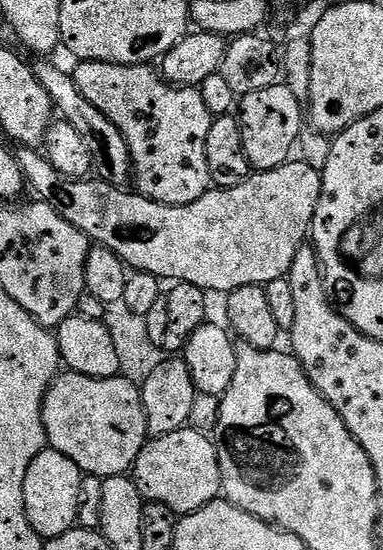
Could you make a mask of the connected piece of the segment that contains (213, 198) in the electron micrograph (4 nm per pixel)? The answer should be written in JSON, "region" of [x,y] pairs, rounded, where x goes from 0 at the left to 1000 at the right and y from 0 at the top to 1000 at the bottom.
{"region":[[[52,269],[44,284],[68,342],[78,349],[84,344],[141,393],[170,398],[170,405],[191,405],[191,413],[225,427],[230,438],[272,445],[345,491],[397,496],[436,515],[480,511],[554,535],[590,536],[619,522],[689,520],[713,515],[713,507],[747,504],[765,485],[765,471],[775,471],[775,456],[804,436],[812,400],[828,384],[828,362],[838,355],[836,309],[789,289],[762,289],[747,300],[689,315],[658,313],[640,333],[606,344],[554,342],[525,355],[525,362],[491,373],[423,373],[392,365],[360,347],[329,351],[329,342],[256,325],[193,329],[164,322],[159,311],[149,311],[94,269]]]}

